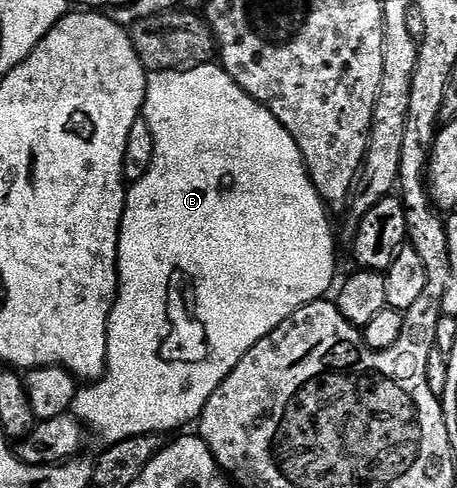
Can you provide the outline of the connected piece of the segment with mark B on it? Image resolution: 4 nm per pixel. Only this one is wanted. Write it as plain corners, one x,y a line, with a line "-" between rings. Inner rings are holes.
198,64
180,70
158,70
148,75
145,83
145,123
155,136
155,160
143,180
132,183
125,195
123,220
119,228
119,248
117,249
117,299
109,317
107,328
107,360
105,375
90,381
78,389
71,407
72,413
90,431
93,430
108,444
127,440
136,434
161,434
172,426
196,423
201,417
207,400
223,384
225,377
243,360
243,356
263,336
277,330
299,308
309,302
324,299
329,289
332,291
333,277
337,274
337,250
333,247
333,230
329,227
327,207
309,179
305,162
301,159
295,140
271,116
266,106
260,106
219,64

